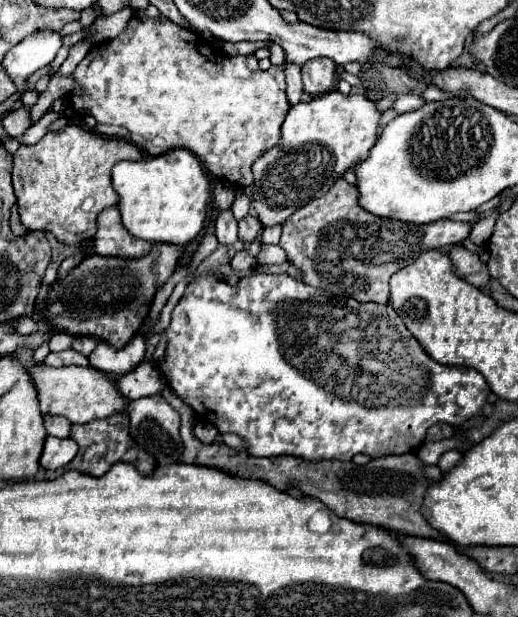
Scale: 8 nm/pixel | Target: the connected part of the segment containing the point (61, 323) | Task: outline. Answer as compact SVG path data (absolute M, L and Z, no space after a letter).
M155 243L151 253L141 259L85 257L63 281L57 279L51 285L47 293L47 321L53 331L65 331L79 337L95 335L121 349L139 331L157 287L171 277L183 253L185 247Z

